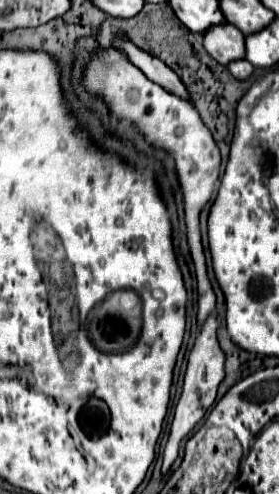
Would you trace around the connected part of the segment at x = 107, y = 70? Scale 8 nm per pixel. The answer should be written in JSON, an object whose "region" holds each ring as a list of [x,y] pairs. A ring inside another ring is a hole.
{"region":[[[113,49],[97,51],[97,55],[87,65],[83,83],[91,94],[101,95],[105,99],[107,107],[115,113],[118,120],[137,123],[145,131],[149,141],[157,147],[167,149],[177,163],[177,175],[179,175],[179,183],[183,189],[183,203],[185,203],[189,249],[191,249],[191,255],[195,261],[195,273],[197,273],[199,327],[201,327],[203,319],[211,313],[211,309],[215,309],[215,291],[207,277],[207,261],[203,253],[201,227],[199,227],[201,209],[209,203],[213,195],[213,187],[219,179],[219,169],[221,169],[221,155],[213,141],[213,135],[203,125],[203,121],[199,119],[199,113],[191,107],[191,103],[163,91],[163,87],[149,81],[129,59],[123,59],[123,55],[115,53]]]}

